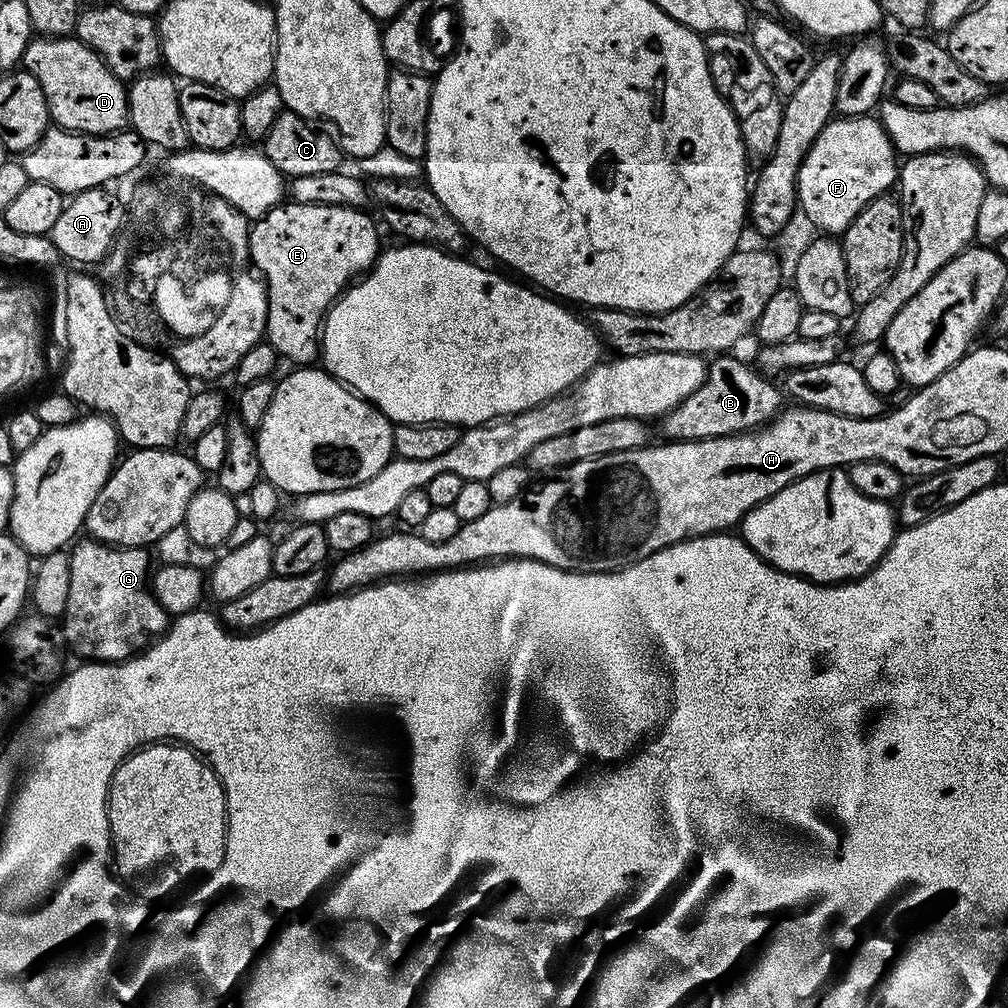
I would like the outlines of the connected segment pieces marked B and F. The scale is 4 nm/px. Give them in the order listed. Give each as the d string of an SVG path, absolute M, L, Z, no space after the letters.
M736 354L717 355L711 361L713 364L707 365L702 386L698 386L663 417L664 432L668 435L665 437L669 441L709 440L719 436L734 436L738 432L750 432L764 427L781 411L781 389L776 389L768 381L771 379L767 375L761 374L755 367L747 368L738 357L732 355Z
M875 115L849 116L847 118L833 118L828 125L818 134L816 141L810 146L810 150L804 156L800 167L800 173L796 175L796 194L802 216L813 220L818 227L833 228L833 233L842 234L854 222L854 218L874 198L885 195L888 188L898 180L898 153L892 147L892 140L886 134L886 130L880 125Z

